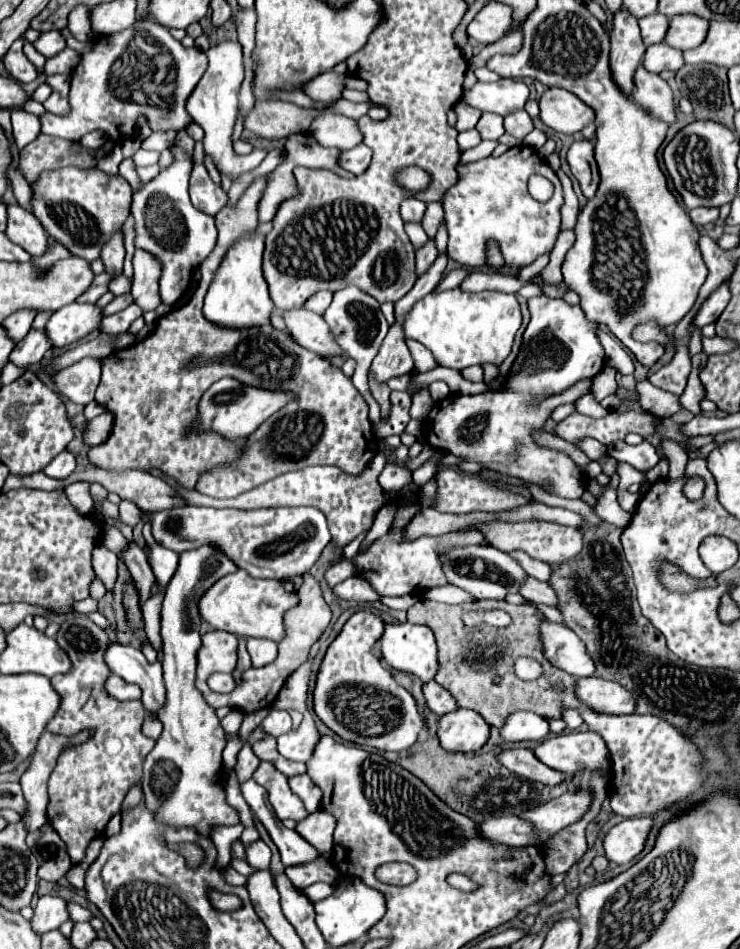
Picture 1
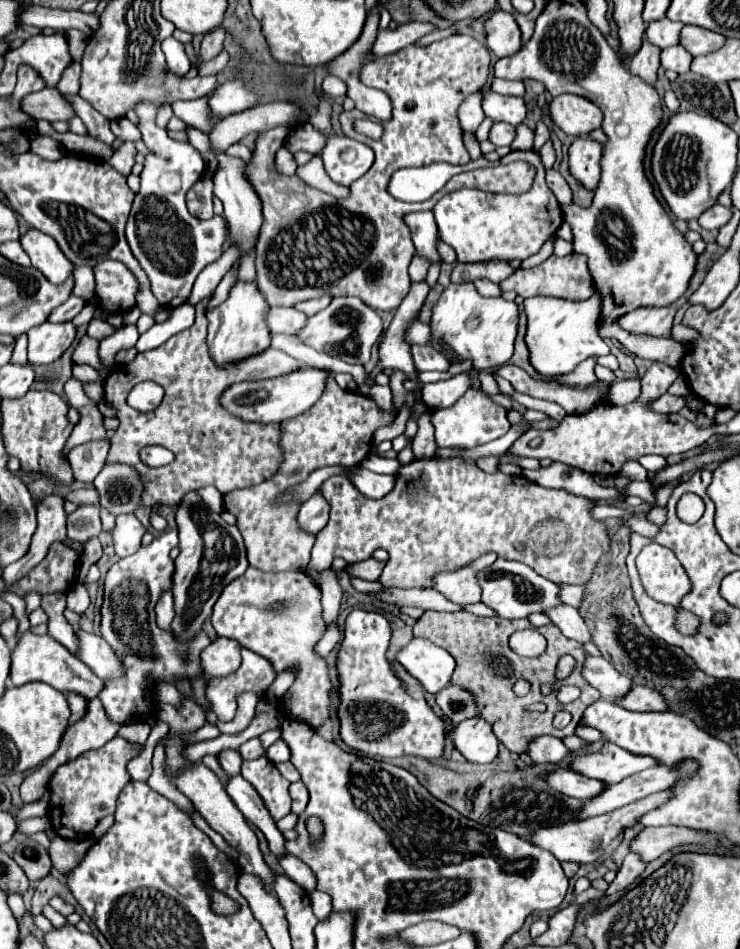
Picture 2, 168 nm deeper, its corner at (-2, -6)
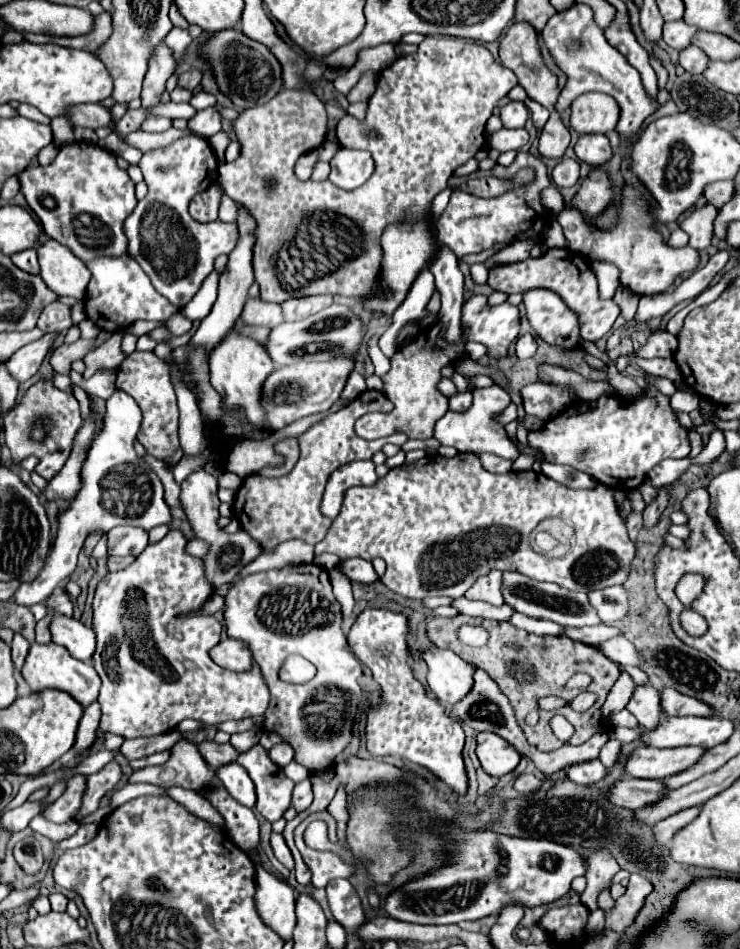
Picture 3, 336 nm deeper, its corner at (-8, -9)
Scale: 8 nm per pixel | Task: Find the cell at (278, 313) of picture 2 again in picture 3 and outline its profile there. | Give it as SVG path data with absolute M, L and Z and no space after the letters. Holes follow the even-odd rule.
M249 298L247 300L241 318L251 326L267 326L267 328L275 328L281 322L285 322L283 310L281 310L279 304L263 302L259 298Z

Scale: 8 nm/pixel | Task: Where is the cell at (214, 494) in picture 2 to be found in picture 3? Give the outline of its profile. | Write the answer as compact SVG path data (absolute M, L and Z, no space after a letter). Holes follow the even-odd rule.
M225 472L221 478L219 478L219 488L231 488L231 490L237 490L241 486L241 480L237 474L233 472Z

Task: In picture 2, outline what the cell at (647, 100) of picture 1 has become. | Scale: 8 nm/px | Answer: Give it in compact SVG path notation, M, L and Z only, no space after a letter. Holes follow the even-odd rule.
M643 39L639 51L631 57L631 63L629 63L631 73L639 75L643 81L653 85L657 79L657 69L659 69L659 53L661 53L659 47Z

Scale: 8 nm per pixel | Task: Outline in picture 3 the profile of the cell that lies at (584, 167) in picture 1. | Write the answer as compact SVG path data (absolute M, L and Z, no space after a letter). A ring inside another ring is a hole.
M591 134L591 136L581 136L579 142L575 144L575 154L581 162L597 168L603 166L611 160L613 152L609 146L609 140L605 134Z

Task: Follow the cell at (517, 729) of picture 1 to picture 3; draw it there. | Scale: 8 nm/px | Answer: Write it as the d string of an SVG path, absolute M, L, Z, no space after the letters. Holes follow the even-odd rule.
M593 758L589 762L579 762L579 764L571 764L569 768L565 768L565 774L569 780L577 782L577 784L593 784L597 780L601 780L607 770L605 766L599 762L599 758Z

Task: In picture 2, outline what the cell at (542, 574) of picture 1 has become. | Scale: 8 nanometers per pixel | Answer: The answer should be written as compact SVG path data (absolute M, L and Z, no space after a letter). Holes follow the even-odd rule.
M561 585L563 603L567 603L567 605L571 605L575 609L579 609L579 603L583 601L583 593L585 593L585 589L579 587L579 585L567 585L567 587Z

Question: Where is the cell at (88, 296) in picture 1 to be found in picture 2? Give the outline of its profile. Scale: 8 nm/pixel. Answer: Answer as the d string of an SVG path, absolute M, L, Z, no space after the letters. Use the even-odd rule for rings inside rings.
M71 295L63 305L55 307L55 311L51 311L51 315L47 317L47 321L51 321L51 323L71 321L83 307L85 307L85 301L79 299L79 297L75 297L75 295Z

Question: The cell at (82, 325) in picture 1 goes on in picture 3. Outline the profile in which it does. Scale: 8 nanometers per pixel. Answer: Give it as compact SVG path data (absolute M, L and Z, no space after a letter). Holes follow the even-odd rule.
M49 332L45 336L41 336L39 340L23 346L21 350L17 350L9 362L7 362L7 368L9 372L19 380L19 382L25 382L29 380L41 366L41 362L53 352L53 342L59 334L55 332Z

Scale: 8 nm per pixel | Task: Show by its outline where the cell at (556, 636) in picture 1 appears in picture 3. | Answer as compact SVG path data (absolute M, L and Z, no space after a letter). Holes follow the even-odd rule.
M651 684L635 686L627 710L639 720L641 726L657 726L657 718L663 716L659 706L659 692Z

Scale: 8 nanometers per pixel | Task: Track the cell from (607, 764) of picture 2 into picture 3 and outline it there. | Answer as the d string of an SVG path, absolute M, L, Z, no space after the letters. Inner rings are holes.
M635 748L625 762L625 774L633 778L667 778L669 774L677 774L697 762L703 754L703 748Z

